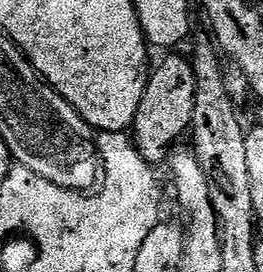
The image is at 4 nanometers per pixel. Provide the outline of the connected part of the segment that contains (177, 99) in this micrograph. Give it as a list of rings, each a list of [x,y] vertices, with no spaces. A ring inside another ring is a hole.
[[[168,54],[160,65],[153,67],[148,73],[148,81],[146,82],[146,90],[142,94],[142,102],[138,102],[138,114],[134,118],[130,135],[136,142],[136,148],[142,154],[142,158],[146,158],[146,162],[153,166],[159,166],[160,163],[169,159],[170,153],[177,147],[176,143],[180,140],[180,135],[187,133],[192,127],[192,119],[194,118],[194,70],[192,69],[192,61],[187,55],[172,56],[176,54]]]

